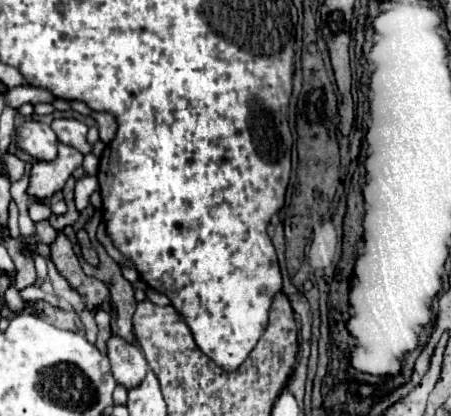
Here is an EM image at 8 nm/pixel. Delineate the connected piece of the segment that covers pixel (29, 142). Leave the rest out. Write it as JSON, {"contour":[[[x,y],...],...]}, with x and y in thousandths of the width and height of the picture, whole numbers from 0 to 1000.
{"contour":[[[69,288],[38,308],[38,356],[78,385],[113,389],[126,380],[126,327],[109,298]]]}

